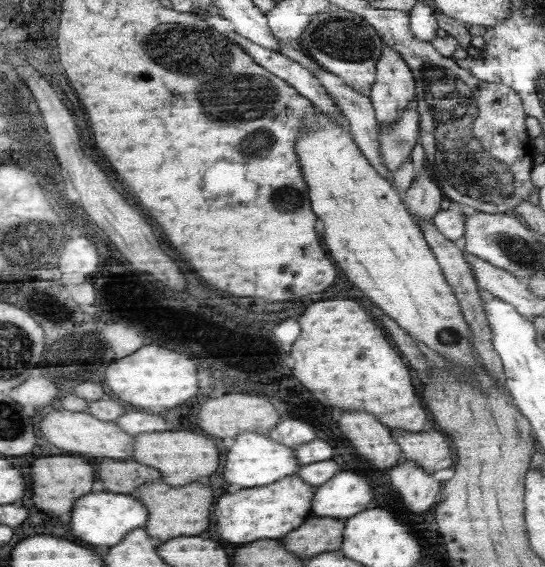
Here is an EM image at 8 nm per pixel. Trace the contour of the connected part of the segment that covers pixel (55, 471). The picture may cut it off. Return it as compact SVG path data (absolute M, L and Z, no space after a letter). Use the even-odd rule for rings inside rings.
M44 456L44 458L34 460L30 480L32 480L34 506L40 508L42 512L50 512L54 516L60 516L60 514L72 512L74 502L80 496L92 492L92 484L94 484L96 476L94 476L92 464L88 464L86 458L78 458L78 456Z

